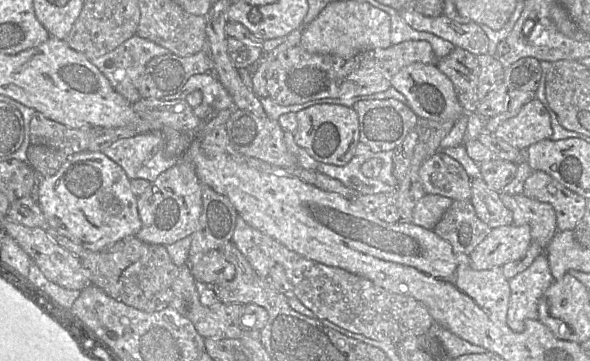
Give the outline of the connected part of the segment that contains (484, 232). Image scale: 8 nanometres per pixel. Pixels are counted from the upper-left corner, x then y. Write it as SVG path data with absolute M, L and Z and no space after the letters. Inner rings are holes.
M454 200L433 231L437 236L449 242L456 252L469 255L489 234L491 228L477 217L469 200Z

